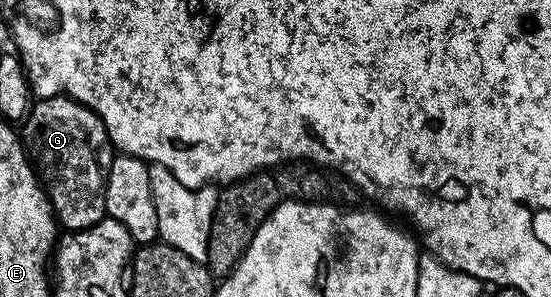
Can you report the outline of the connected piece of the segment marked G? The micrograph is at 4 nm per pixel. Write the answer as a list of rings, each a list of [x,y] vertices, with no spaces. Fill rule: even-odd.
[[[60,96],[36,101],[22,126],[21,141],[37,167],[58,225],[67,232],[83,232],[79,230],[90,231],[104,221],[107,205],[103,191],[107,189],[113,147],[102,120],[83,103]]]

